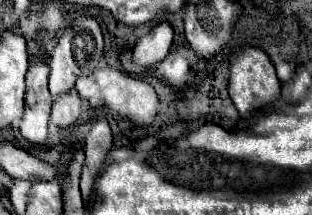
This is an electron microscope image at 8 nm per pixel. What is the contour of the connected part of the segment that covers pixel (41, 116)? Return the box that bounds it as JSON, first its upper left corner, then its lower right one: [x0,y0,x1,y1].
[20,61,52,143]

